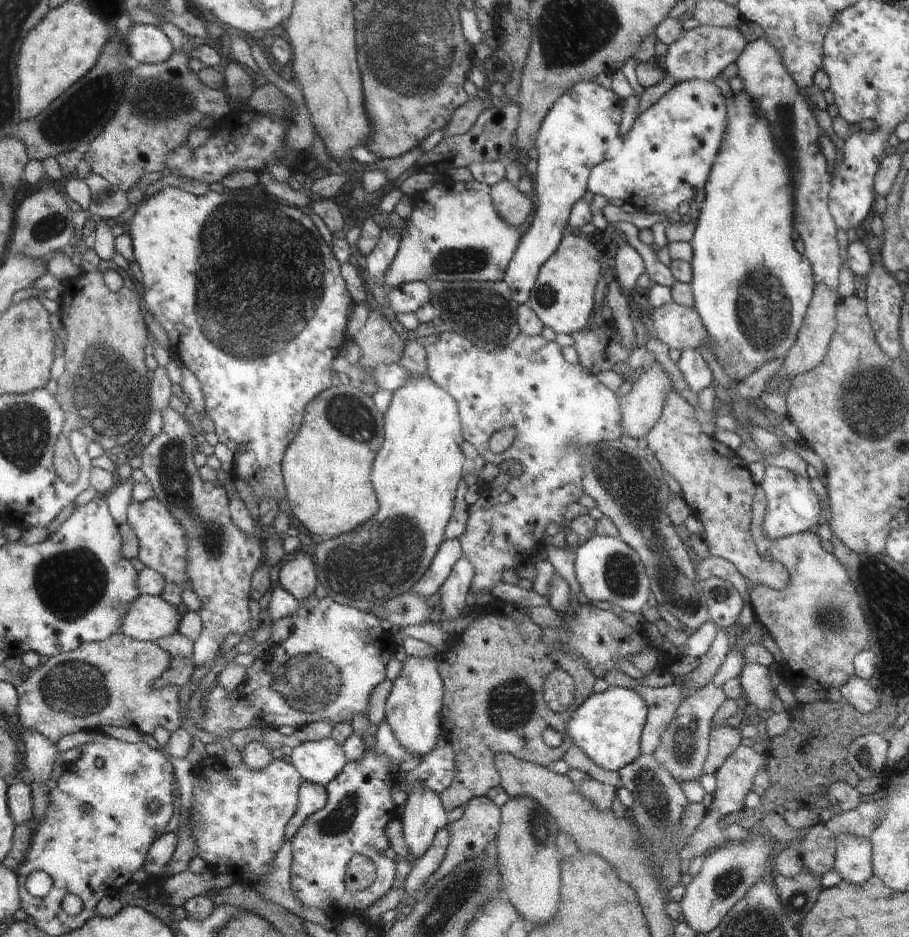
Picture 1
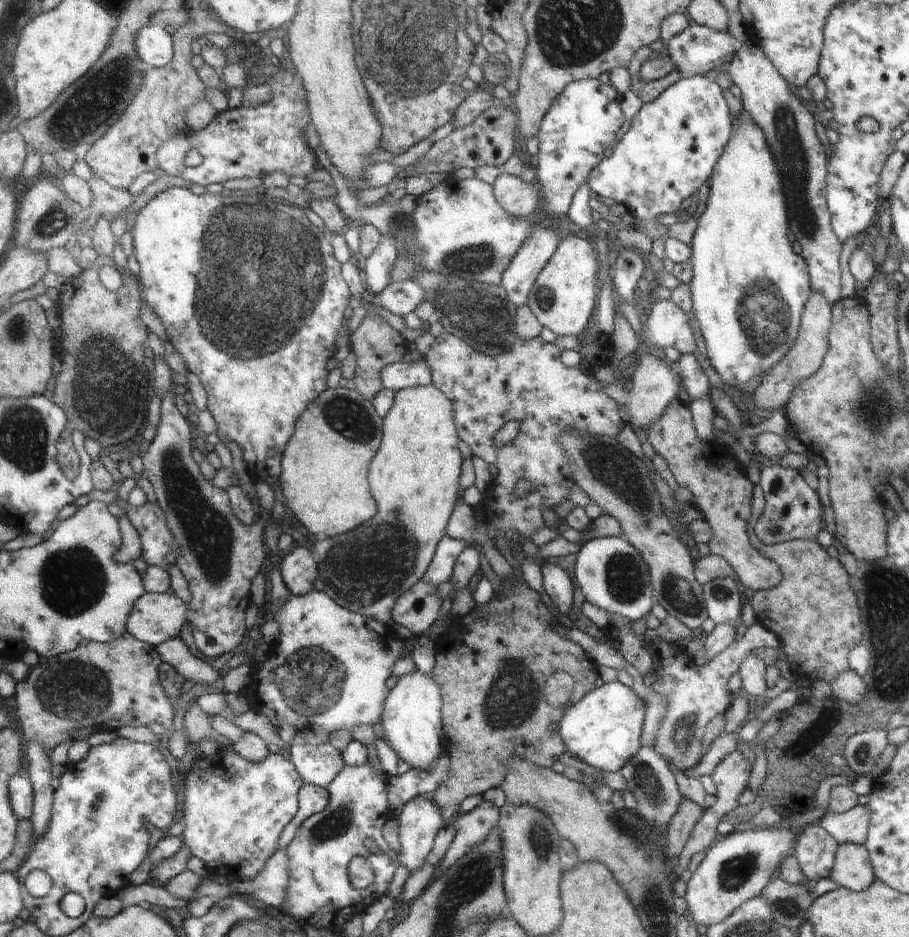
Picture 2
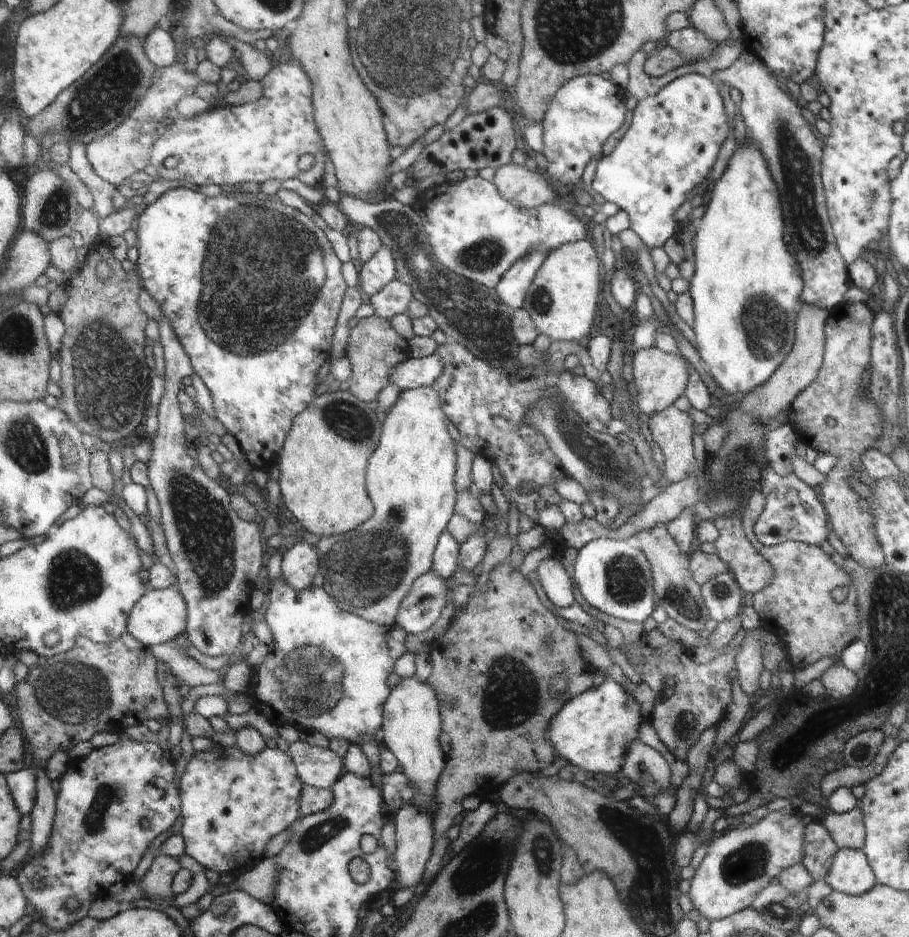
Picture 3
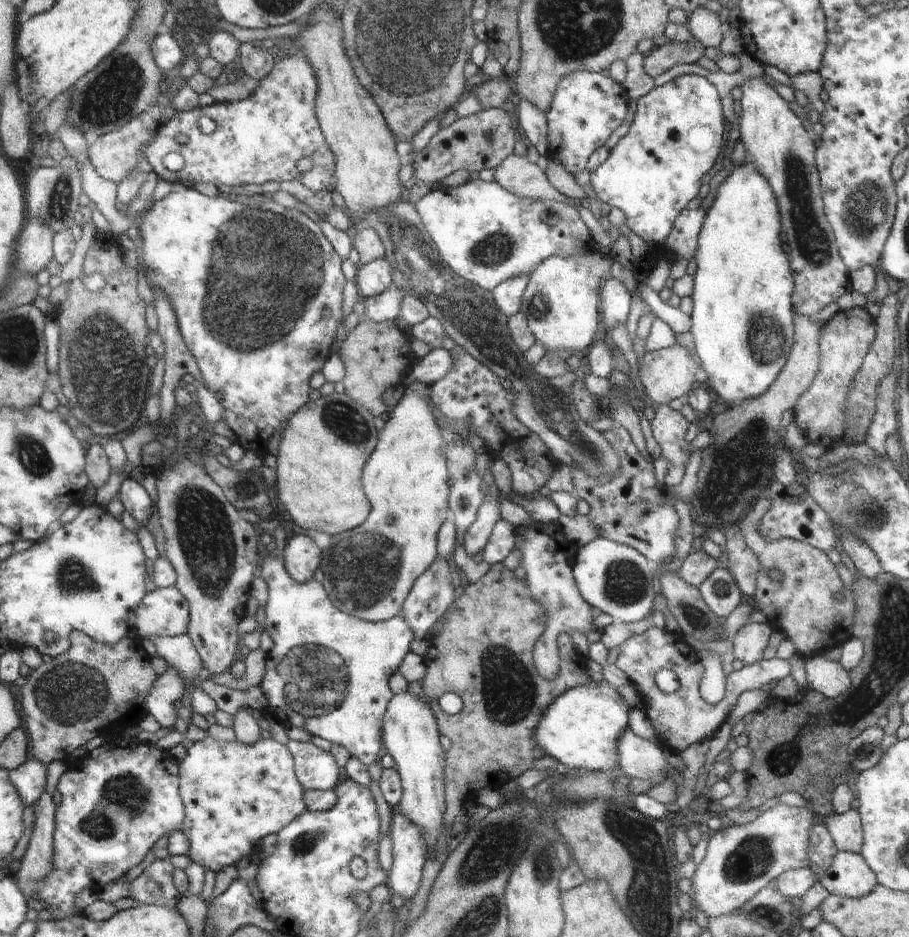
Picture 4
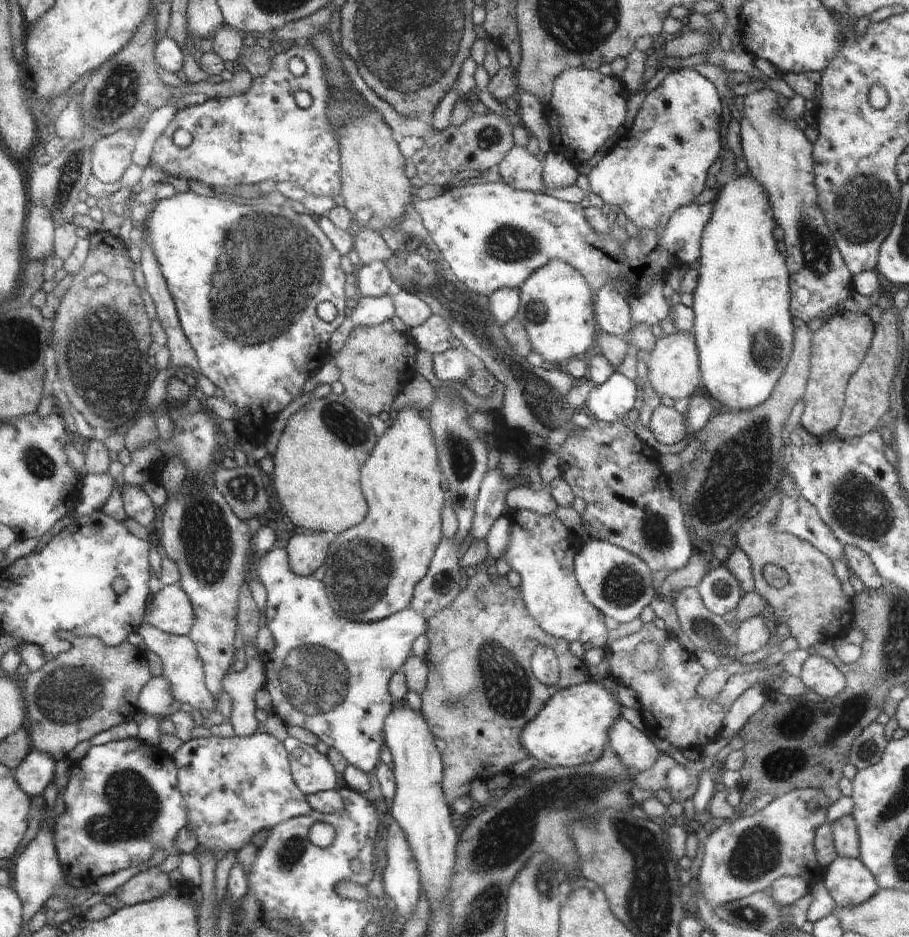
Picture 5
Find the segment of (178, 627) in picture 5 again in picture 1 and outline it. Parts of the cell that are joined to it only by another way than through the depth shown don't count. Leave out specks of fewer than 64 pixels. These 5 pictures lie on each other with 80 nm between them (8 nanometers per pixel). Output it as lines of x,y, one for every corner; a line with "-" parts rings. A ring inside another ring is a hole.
142,595
129,606
121,632
139,641
152,641
170,636
178,630
182,614
160,595

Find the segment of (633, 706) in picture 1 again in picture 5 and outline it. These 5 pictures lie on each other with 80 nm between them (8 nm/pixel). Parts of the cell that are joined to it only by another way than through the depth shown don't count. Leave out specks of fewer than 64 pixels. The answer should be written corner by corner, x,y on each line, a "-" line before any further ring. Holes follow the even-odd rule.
594,681
573,685
572,687
558,690
546,702
541,713
536,714
530,722
526,722
522,730
520,744
532,757
545,767
572,767
588,764
601,758
602,750
609,745
610,726
620,716
620,704
604,688
604,683

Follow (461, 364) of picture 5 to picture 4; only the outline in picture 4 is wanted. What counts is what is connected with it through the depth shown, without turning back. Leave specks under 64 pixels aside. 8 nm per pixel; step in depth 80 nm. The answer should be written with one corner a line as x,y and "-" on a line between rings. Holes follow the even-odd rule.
443,348
432,349
423,359
416,361
404,378
404,386
410,383
422,383
430,387
442,380
454,366
452,353

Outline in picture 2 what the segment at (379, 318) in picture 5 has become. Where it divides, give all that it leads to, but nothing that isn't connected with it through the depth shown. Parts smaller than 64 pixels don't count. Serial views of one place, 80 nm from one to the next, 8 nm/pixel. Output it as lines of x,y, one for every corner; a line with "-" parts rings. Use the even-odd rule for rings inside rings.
410,279
390,282
384,290
376,294
376,305
402,317
412,313
422,301
423,288

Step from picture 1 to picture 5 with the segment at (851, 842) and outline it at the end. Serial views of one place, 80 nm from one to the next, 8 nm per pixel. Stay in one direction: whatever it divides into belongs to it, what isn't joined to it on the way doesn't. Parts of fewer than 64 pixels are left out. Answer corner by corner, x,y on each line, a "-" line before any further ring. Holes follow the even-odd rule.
836,858
825,870
822,881
836,906
860,906
878,892
870,870
859,858

